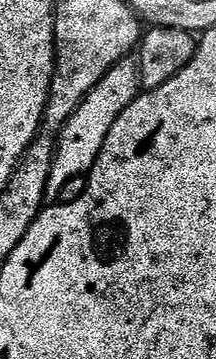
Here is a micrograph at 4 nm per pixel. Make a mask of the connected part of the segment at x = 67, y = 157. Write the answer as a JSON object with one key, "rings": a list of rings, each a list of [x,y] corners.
{"rings":[[[125,58],[117,66],[93,86],[93,90],[77,106],[73,118],[65,122],[65,126],[59,131],[55,145],[55,157],[53,158],[53,170],[49,170],[49,186],[45,190],[45,198],[48,202],[58,201],[61,190],[72,178],[86,176],[97,162],[101,154],[101,146],[105,146],[105,138],[109,138],[109,130],[113,130],[113,122],[125,114],[125,110],[139,97],[141,85],[139,82],[139,66],[134,59]]]}

